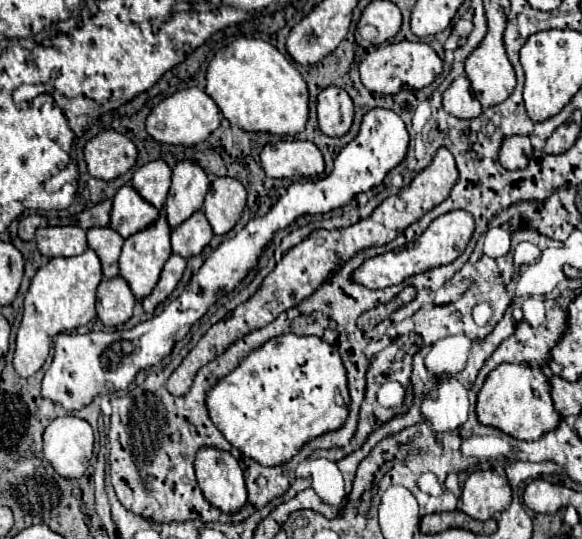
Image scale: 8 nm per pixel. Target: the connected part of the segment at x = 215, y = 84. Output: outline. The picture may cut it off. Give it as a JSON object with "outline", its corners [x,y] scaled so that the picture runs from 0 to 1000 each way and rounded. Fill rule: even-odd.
{"outline":[[[412,69],[392,87],[378,91],[354,132],[354,173],[378,199],[381,213],[419,243],[464,247],[464,250],[509,250],[519,247],[529,224],[529,161],[502,113],[495,113],[471,83],[450,72]]]}

